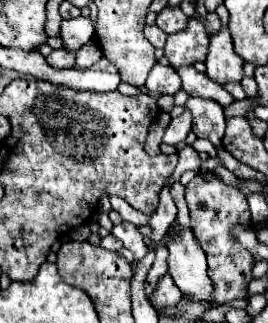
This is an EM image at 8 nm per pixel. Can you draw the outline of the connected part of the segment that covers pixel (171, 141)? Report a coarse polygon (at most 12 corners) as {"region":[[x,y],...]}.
{"region":[[189,111],[171,119],[163,143],[177,145],[185,141],[193,117]]}

